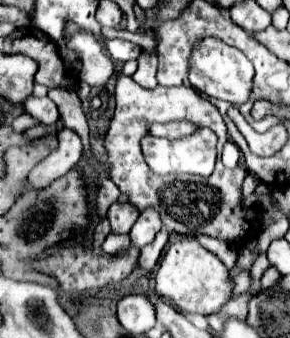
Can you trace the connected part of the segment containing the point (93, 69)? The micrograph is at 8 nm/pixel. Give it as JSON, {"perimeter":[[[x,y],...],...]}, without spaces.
{"perimeter":[[[77,31],[69,37],[69,47],[81,55],[81,73],[79,79],[87,85],[107,85],[109,77],[113,75],[113,63],[105,53],[103,45],[97,37],[85,31]]]}

